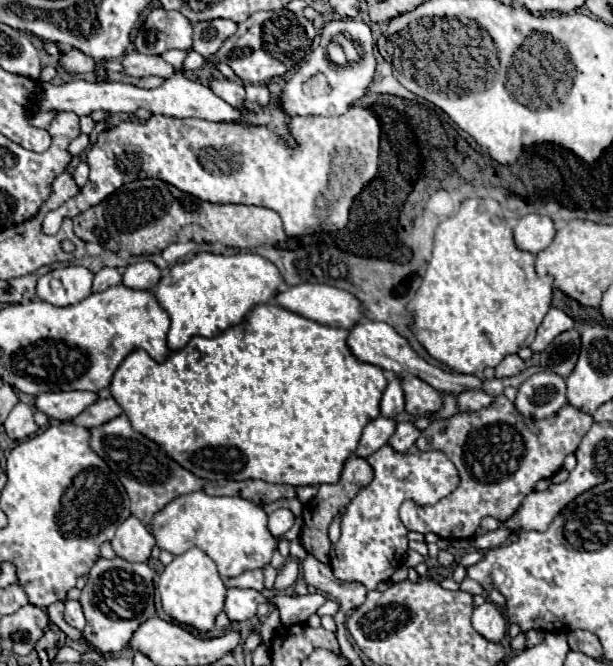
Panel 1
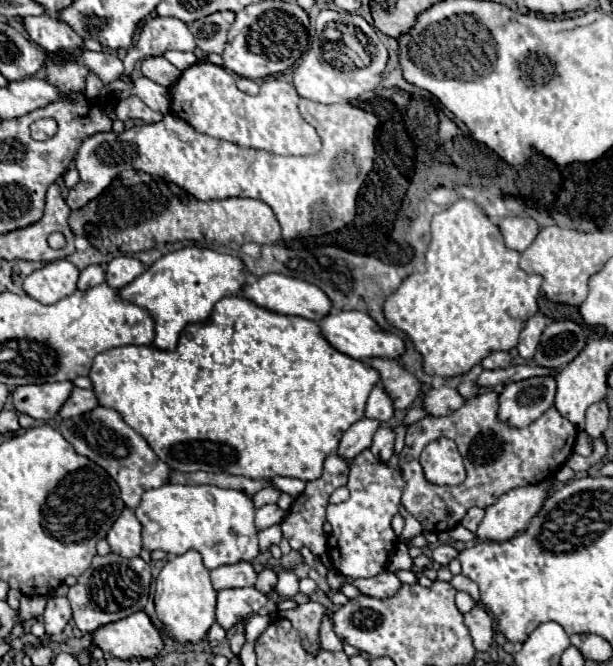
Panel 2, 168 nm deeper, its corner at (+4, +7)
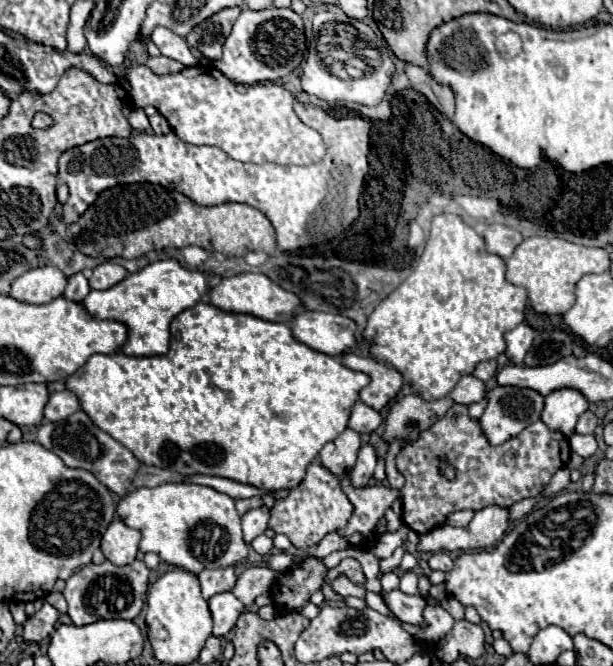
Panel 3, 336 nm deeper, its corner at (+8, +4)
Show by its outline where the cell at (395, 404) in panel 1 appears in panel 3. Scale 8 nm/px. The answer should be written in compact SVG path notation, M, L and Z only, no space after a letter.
M357 402L349 416L349 428L359 434L371 434L381 424L381 416L377 410Z

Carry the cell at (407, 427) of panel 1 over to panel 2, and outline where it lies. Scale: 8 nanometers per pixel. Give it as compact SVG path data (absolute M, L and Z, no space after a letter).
M379 427L375 437L373 437L373 455L379 459L379 461L389 461L391 455L393 455L393 445L395 445L395 429L393 427Z

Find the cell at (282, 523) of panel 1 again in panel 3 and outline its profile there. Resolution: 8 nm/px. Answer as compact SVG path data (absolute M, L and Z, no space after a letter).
M261 506L255 510L249 510L247 514L241 516L241 526L243 526L243 540L249 544L253 538L265 532L269 522L269 508Z

